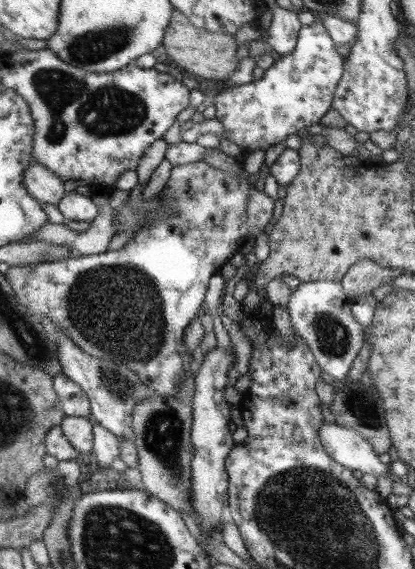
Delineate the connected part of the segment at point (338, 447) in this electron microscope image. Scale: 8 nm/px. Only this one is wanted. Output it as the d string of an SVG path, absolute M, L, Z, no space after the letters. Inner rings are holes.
M325 422L319 429L319 436L328 456L339 465L362 474L385 475L392 479L392 474L379 462L371 445L354 429Z

